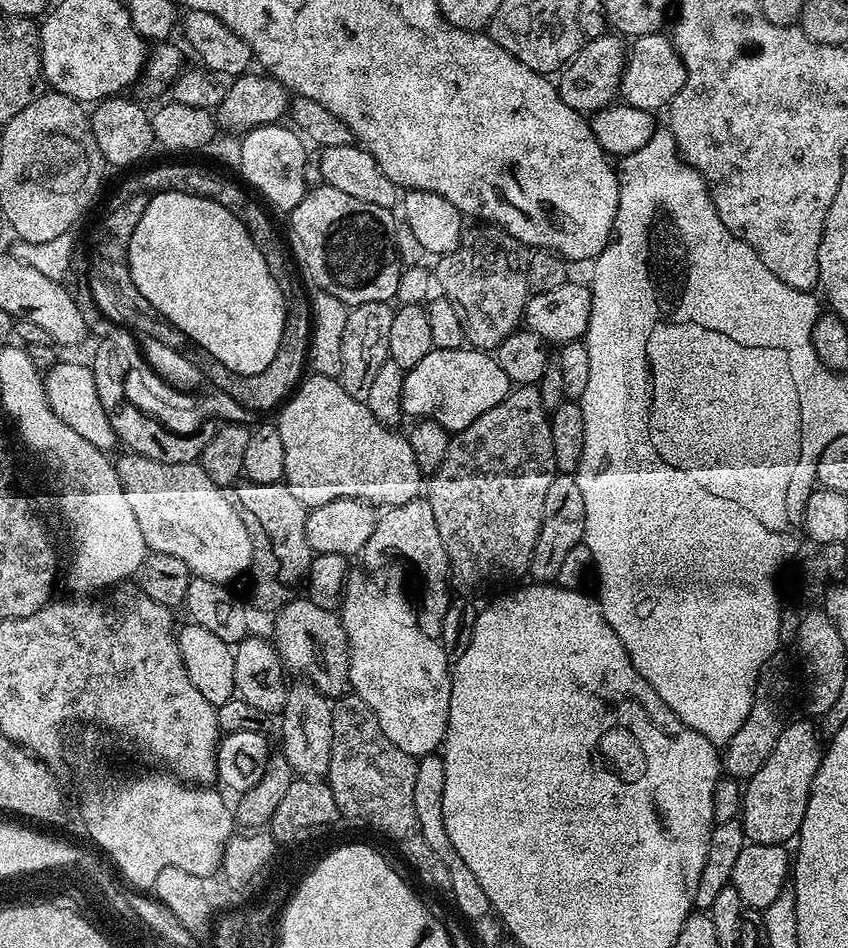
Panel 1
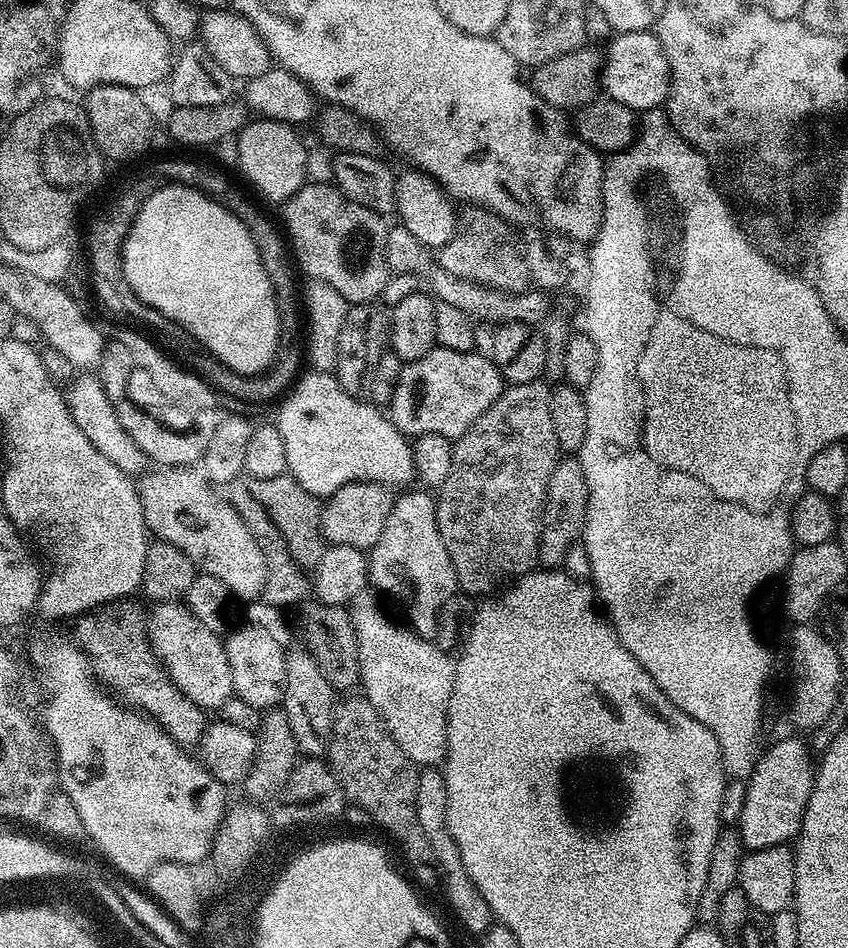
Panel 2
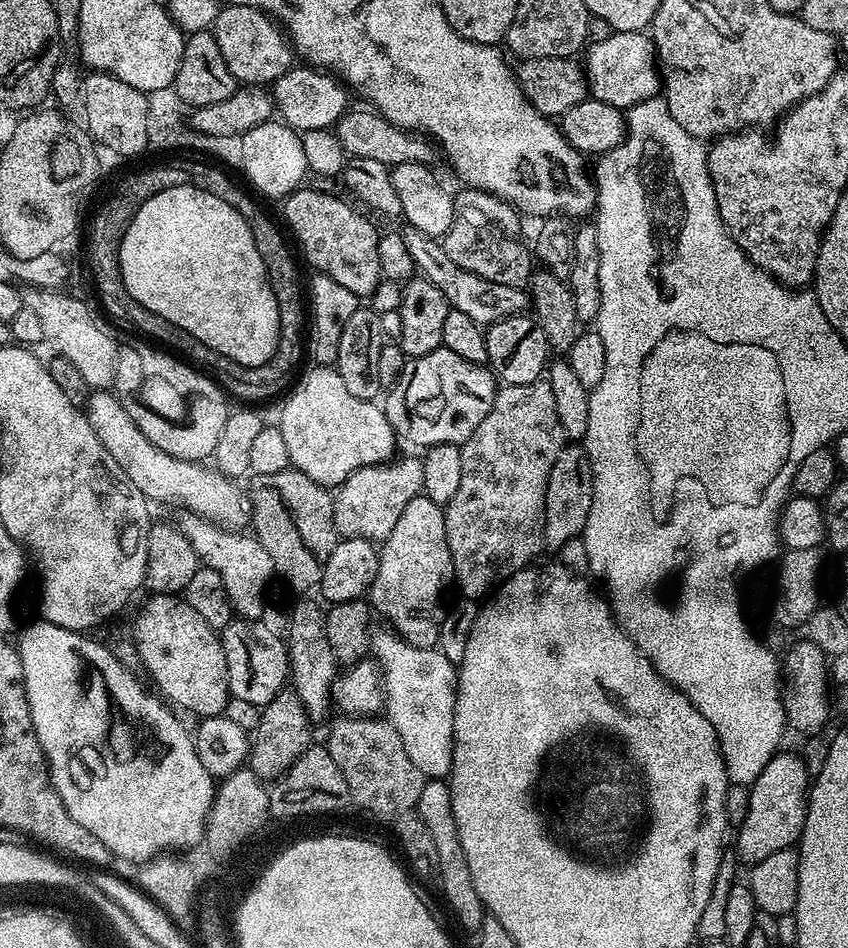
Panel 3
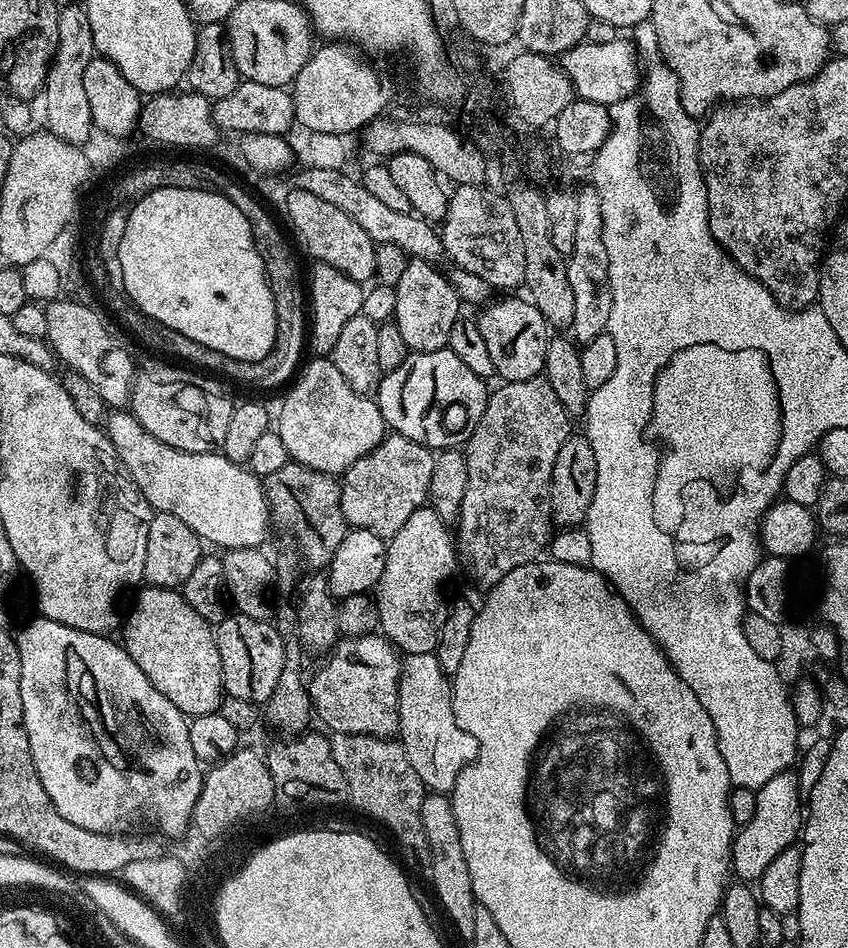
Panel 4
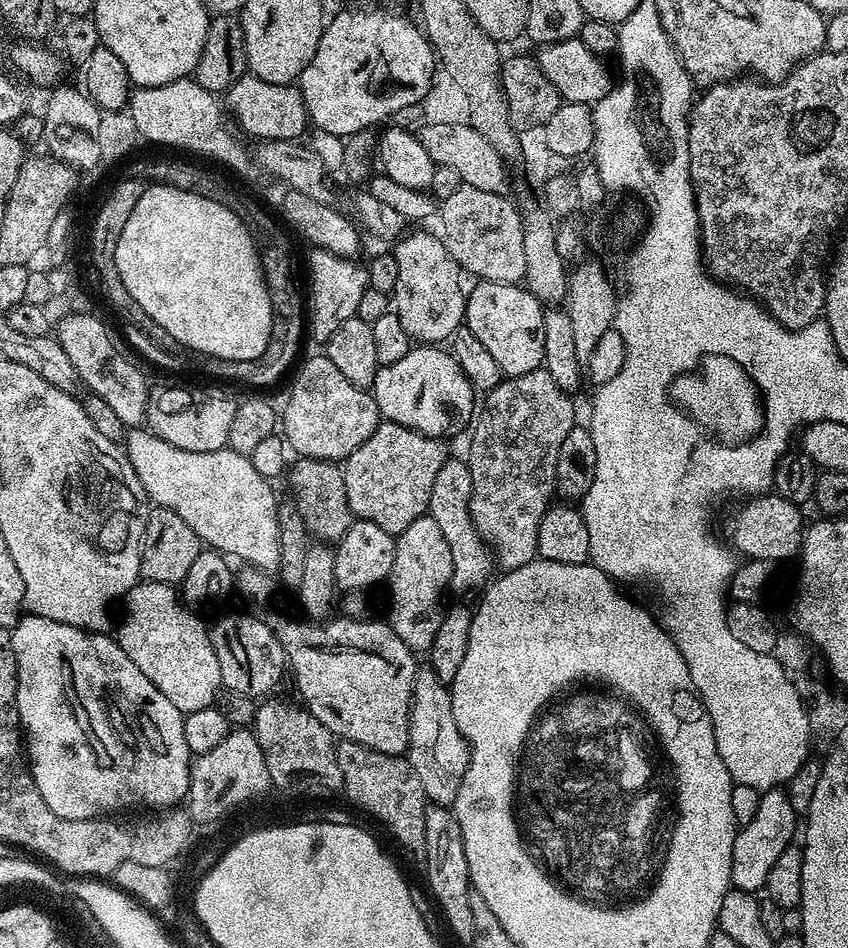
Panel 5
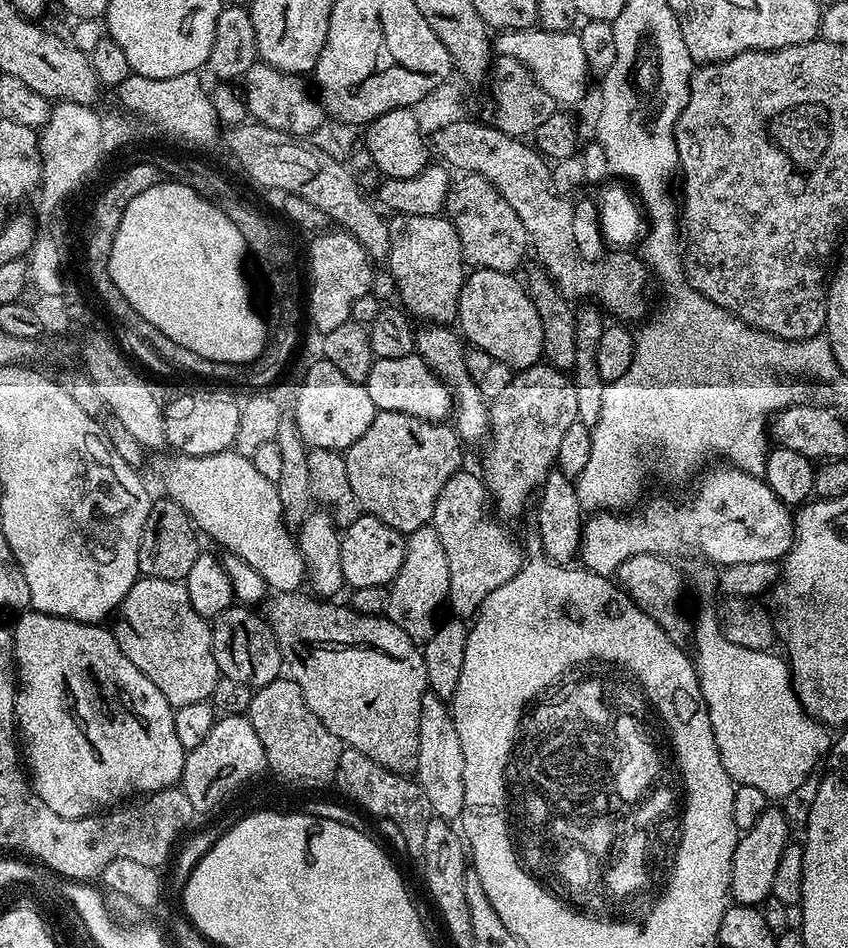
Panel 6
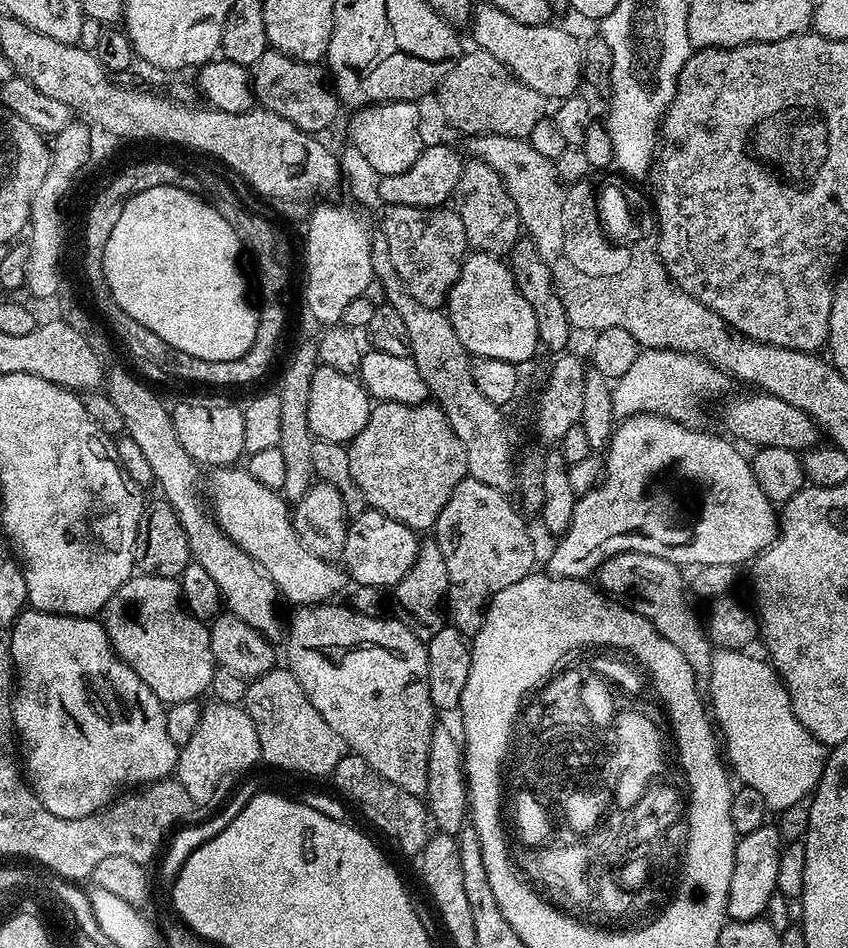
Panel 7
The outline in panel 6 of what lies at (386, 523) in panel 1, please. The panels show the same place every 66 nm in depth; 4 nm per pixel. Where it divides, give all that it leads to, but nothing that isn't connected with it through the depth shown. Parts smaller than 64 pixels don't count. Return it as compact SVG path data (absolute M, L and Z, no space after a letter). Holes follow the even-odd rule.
M425 526L407 533L404 541L404 561L402 562L402 570L398 570L398 574L393 578L388 592L388 602L386 605L386 619L394 622L394 626L398 626L403 630L410 639L417 642L429 640L434 634L440 607L445 607L448 599L448 591L450 590L450 566L446 566L446 550L442 550L442 542L438 538L438 534L431 528Z

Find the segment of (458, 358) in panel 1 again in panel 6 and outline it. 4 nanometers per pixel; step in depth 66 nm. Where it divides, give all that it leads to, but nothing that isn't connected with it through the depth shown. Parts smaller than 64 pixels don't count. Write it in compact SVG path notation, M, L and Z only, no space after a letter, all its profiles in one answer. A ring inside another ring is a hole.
M418 355L406 358L373 359L366 381L370 402L382 412L401 412L414 418L433 422L444 422L453 415L454 397L452 389L437 378L432 367Z

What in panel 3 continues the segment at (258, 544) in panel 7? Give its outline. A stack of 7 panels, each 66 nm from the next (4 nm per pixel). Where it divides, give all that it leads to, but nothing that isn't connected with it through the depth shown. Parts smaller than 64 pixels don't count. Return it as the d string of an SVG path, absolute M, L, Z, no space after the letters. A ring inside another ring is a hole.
M96 390L88 397L86 415L94 434L98 434L98 442L110 450L110 458L122 466L126 478L142 490L149 501L160 504L177 504L185 513L200 516L229 530L244 530L250 524L250 505L243 491L235 488L233 481L216 471L215 467L205 466L195 460L179 460L166 450L158 450L134 422L130 422L130 414L118 402L118 398L108 390Z

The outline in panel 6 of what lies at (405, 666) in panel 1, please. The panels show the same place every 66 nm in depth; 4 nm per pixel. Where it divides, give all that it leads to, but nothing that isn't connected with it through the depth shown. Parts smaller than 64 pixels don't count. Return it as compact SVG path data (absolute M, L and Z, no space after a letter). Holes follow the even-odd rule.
M424 695L420 715L418 762L414 776L420 781L422 790L430 801L433 817L449 822L459 821L462 814L462 797L466 791L466 785L462 782L463 769L462 742L458 738L458 730L454 730L449 705L439 700L437 696Z

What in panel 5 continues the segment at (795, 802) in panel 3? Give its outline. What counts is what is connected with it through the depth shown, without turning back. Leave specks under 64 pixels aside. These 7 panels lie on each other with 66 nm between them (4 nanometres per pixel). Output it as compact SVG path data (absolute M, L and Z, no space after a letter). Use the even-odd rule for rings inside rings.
M783 787L769 788L761 795L758 814L754 814L754 822L743 825L737 831L732 847L730 860L730 874L732 875L732 888L753 894L764 888L766 878L770 878L770 870L774 862L782 858L782 854L797 839L798 814L792 808L787 791ZM759 890L759 891L758 891Z

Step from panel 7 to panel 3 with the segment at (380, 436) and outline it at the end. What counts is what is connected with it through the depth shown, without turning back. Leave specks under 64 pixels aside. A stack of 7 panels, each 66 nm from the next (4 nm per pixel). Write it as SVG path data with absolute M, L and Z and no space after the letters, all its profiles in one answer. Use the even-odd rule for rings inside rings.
M404 456L383 464L371 464L360 468L350 478L346 478L335 489L332 497L332 521L337 533L343 539L362 538L373 542L383 542L394 530L398 514L406 502L421 495L423 459Z

